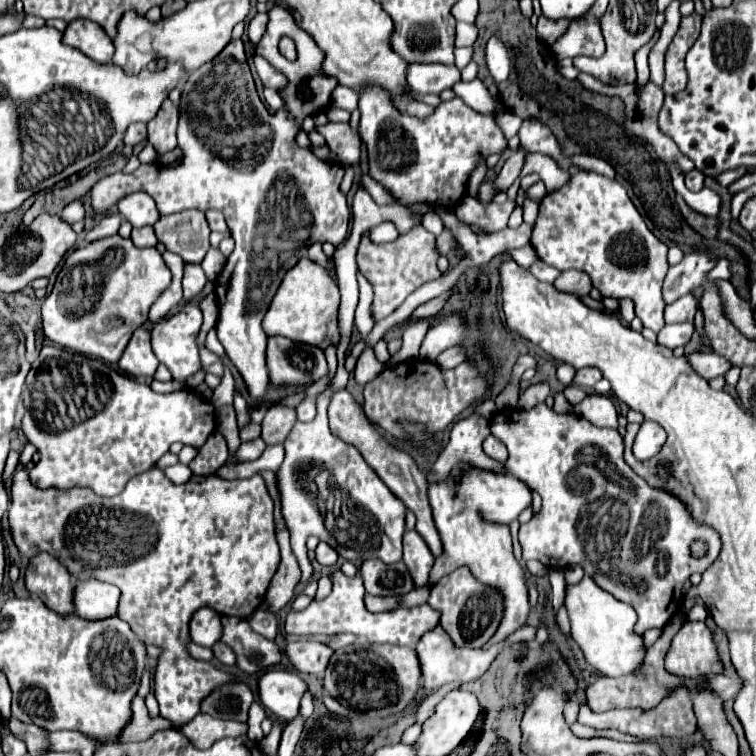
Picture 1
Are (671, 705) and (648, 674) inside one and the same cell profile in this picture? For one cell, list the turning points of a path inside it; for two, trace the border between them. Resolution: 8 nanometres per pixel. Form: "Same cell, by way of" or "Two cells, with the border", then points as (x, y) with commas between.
Two cells, with the border (608, 711), (616, 708), (633, 708), (634, 710), (654, 709), (669, 694), (669, 691), (672, 691), (672, 688), (680, 685), (686, 686), (690, 692)

